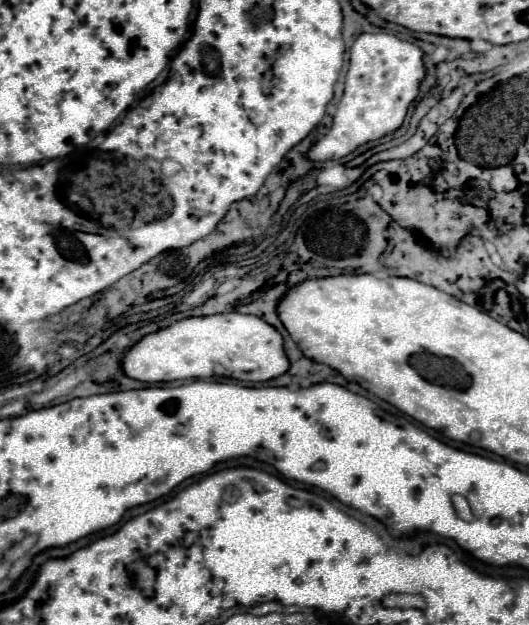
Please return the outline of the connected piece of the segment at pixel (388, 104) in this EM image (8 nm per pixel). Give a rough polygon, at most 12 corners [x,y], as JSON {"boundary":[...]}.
{"boundary":[[361,34],[311,160],[401,126],[425,78],[417,46]]}

